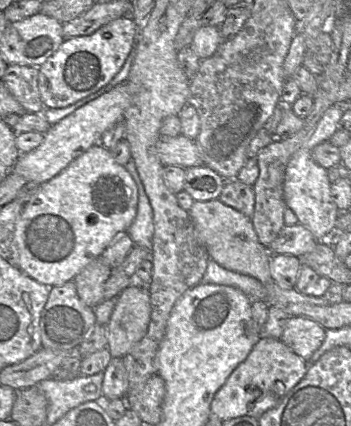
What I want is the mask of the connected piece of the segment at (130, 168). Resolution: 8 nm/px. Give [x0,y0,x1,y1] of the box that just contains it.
[125,159,154,252]

